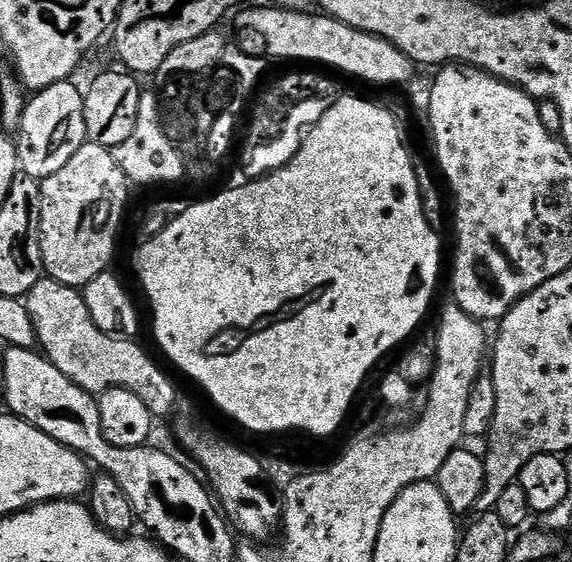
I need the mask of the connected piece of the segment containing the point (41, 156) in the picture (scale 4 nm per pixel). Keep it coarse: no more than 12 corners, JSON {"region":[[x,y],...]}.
{"region":[[83,91],[34,92],[17,132],[22,174],[48,179],[81,145]]}

